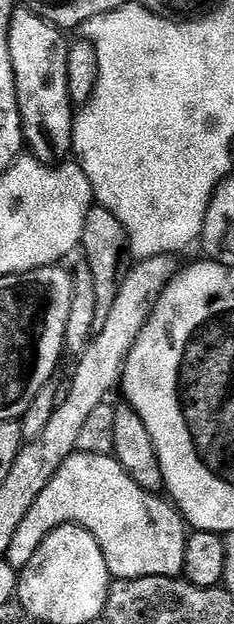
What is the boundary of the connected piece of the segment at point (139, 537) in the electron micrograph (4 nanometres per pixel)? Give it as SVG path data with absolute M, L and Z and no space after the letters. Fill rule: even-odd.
M80 452L72 454L63 464L63 468L59 468L59 472L55 472L51 484L47 484L47 488L43 488L43 493L39 495L39 500L35 500L35 504L31 504L31 512L27 512L27 516L23 519L23 524L19 524L19 534L17 535L16 545L18 547L22 546L25 552L32 552L40 546L41 540L45 535L50 534L52 530L60 526L81 526L85 530L89 530L95 536L95 540L103 548L105 559L109 565L109 573L114 579L146 578L147 576L175 578L185 569L187 523L185 519L181 517L180 510L177 509L172 501L166 500L161 494L152 494L143 488L139 488L139 484L135 484L135 480L131 480L131 476L119 465L117 459L108 454L83 454Z

